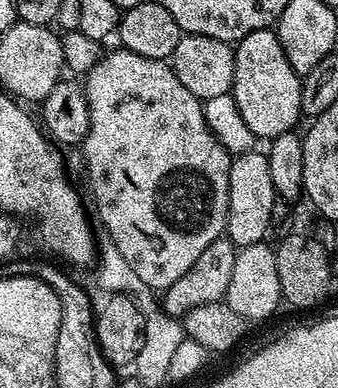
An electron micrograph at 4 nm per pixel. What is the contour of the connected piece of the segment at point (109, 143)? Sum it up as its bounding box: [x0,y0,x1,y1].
[82,48,233,292]

